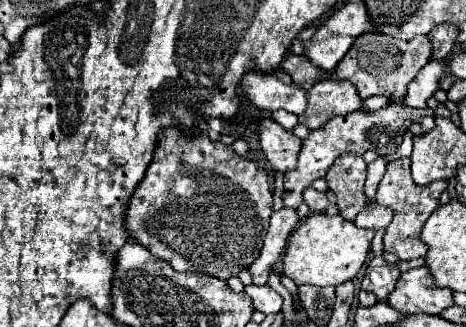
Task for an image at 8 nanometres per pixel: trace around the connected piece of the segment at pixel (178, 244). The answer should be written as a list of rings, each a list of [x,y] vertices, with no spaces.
[[[165,129],[161,135],[161,141],[155,149],[155,157],[151,161],[151,167],[147,169],[143,181],[139,183],[139,187],[135,189],[131,201],[129,201],[129,209],[127,209],[127,229],[131,233],[131,237],[135,241],[139,241],[145,249],[149,249],[153,255],[157,255],[159,259],[167,261],[173,269],[177,271],[195,271],[195,273],[203,273],[203,275],[211,275],[217,279],[229,279],[229,277],[237,277],[239,271],[247,269],[261,251],[263,245],[263,237],[267,233],[269,227],[269,215],[273,213],[273,203],[271,203],[271,187],[267,183],[267,175],[265,171],[259,171],[255,167],[253,161],[249,159],[241,159],[239,155],[233,153],[231,147],[223,145],[223,143],[211,143],[207,135],[199,135],[199,137],[185,137],[185,133],[181,133],[181,129]]]

